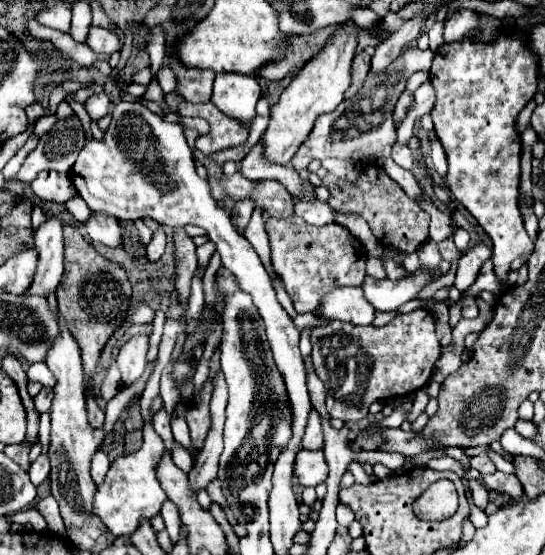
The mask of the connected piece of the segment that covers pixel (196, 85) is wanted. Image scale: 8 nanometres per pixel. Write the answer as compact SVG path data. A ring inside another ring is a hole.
M176 59L170 61L170 67L178 75L178 93L192 103L204 103L212 97L212 81L216 73L202 69L184 69Z

